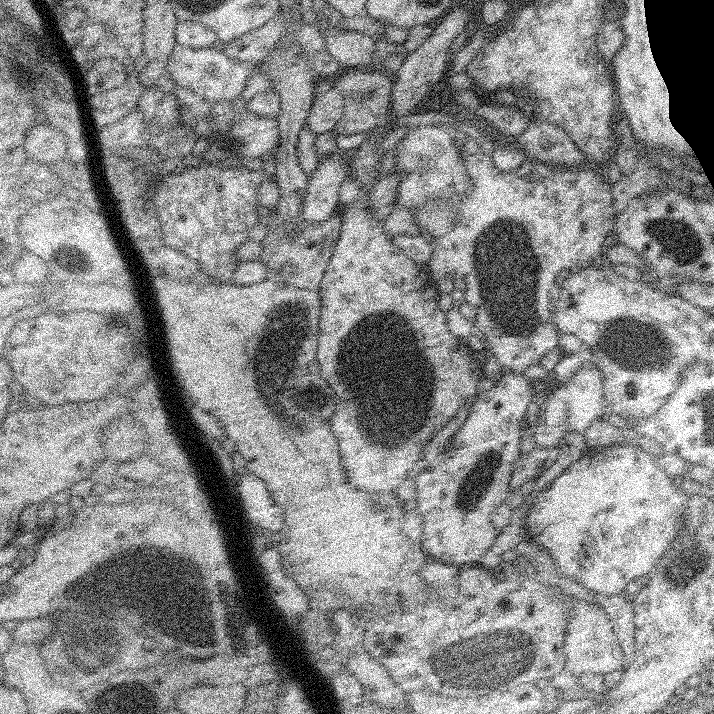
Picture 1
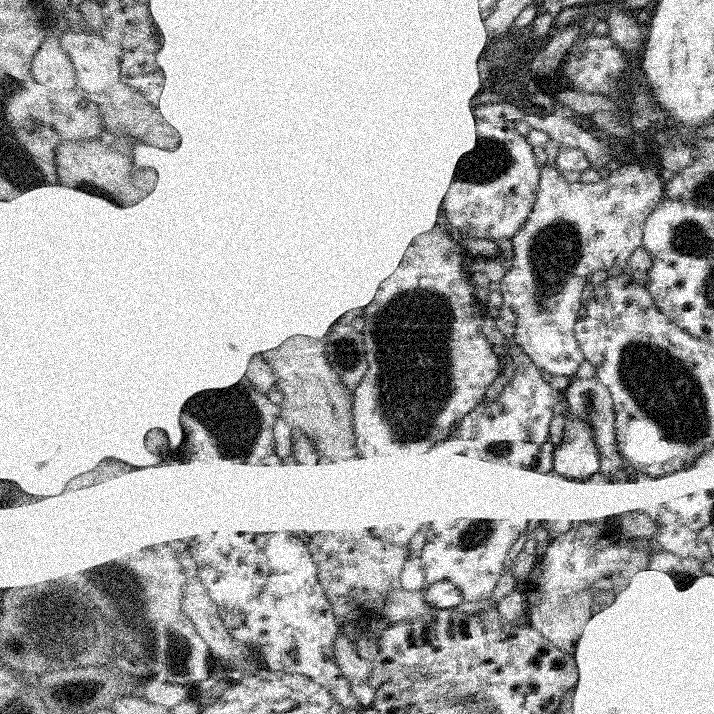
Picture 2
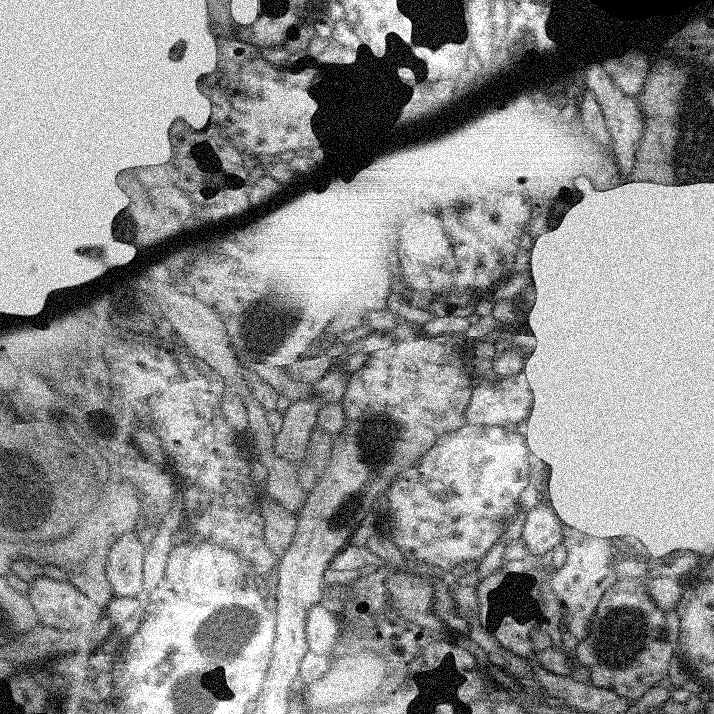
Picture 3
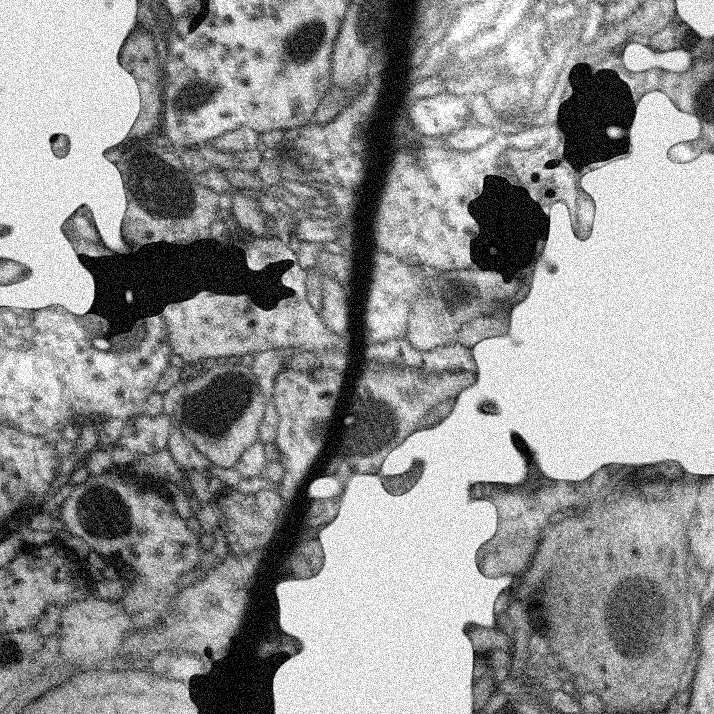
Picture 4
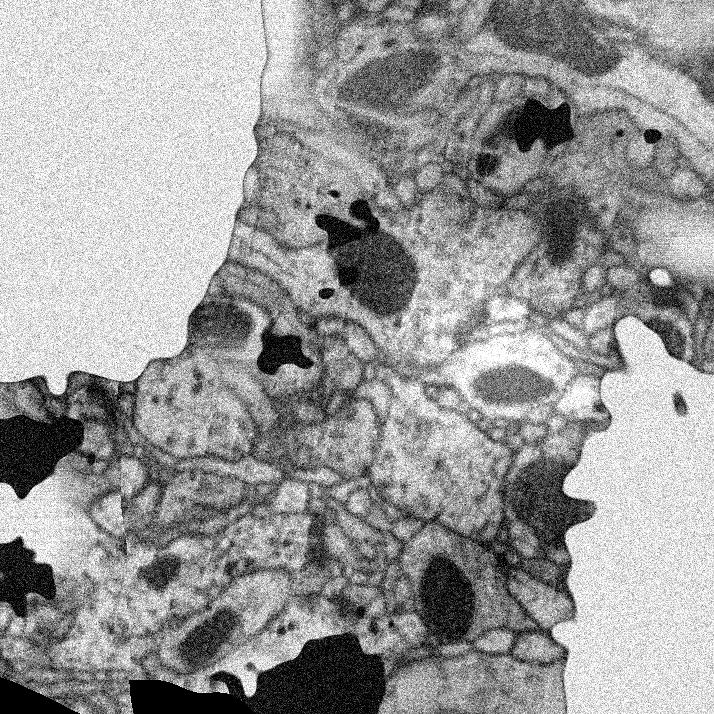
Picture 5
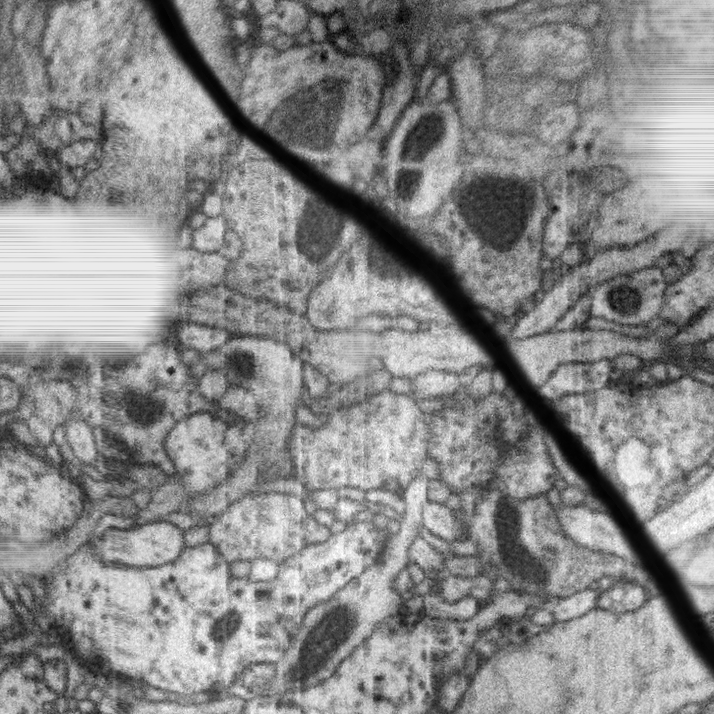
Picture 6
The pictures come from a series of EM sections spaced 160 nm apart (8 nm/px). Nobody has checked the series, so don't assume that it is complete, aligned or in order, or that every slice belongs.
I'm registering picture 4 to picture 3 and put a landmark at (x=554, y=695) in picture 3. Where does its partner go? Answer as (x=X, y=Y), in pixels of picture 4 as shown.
(x=575, y=42)

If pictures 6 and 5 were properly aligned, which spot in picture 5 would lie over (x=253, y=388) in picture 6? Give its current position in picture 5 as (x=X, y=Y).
(x=224, y=354)

